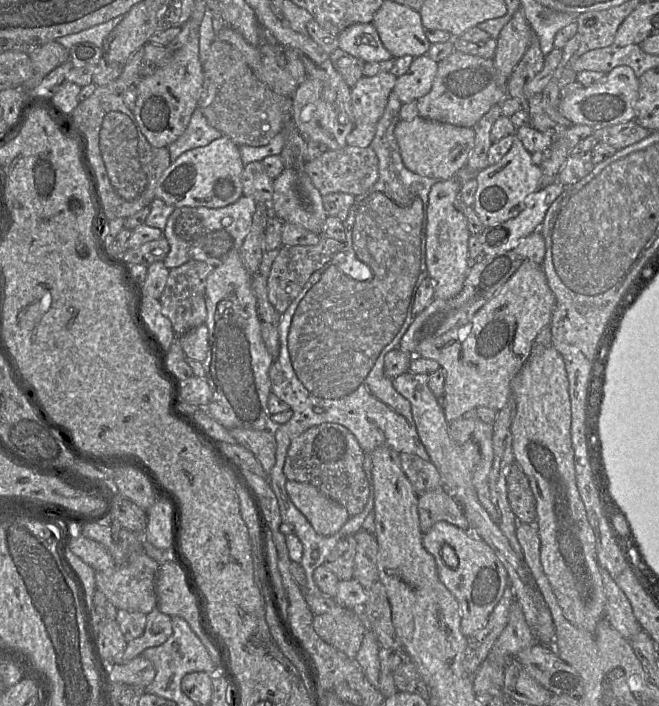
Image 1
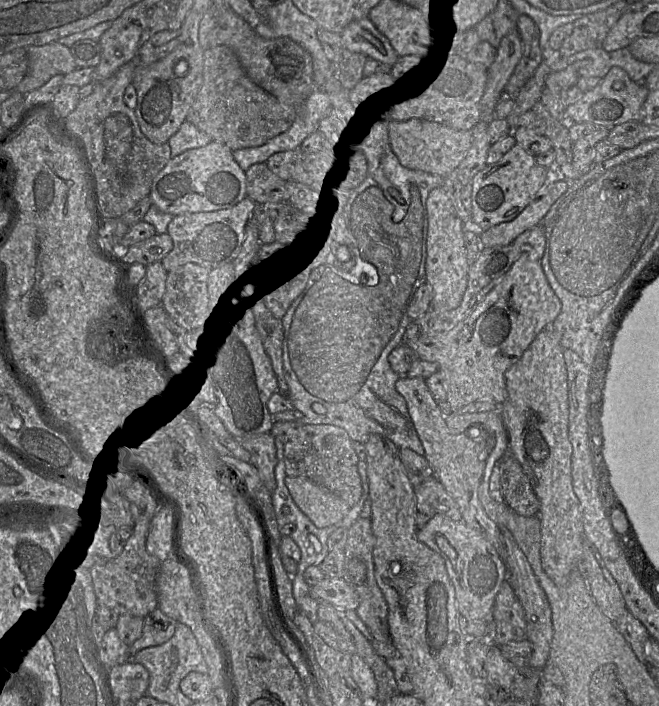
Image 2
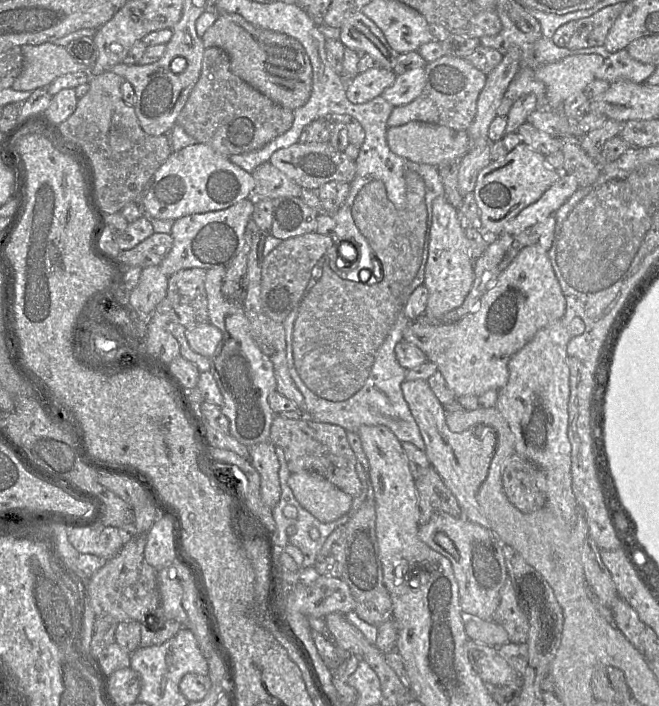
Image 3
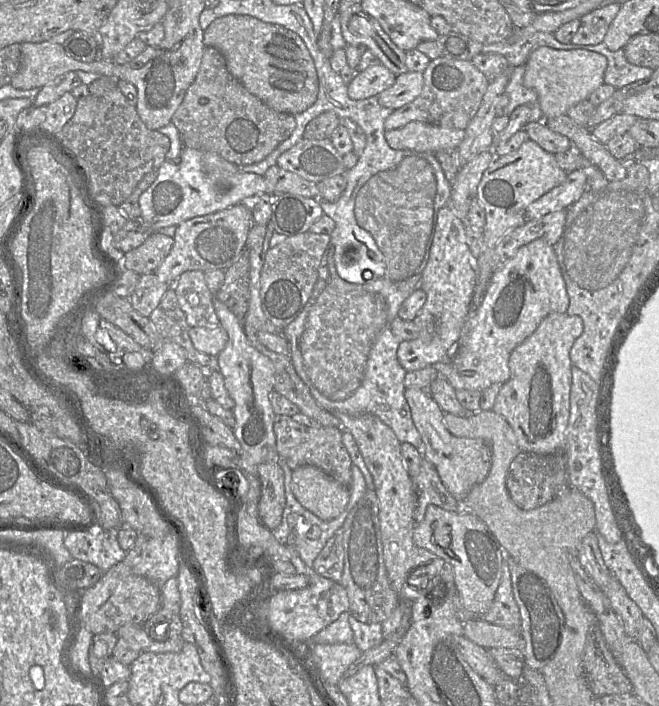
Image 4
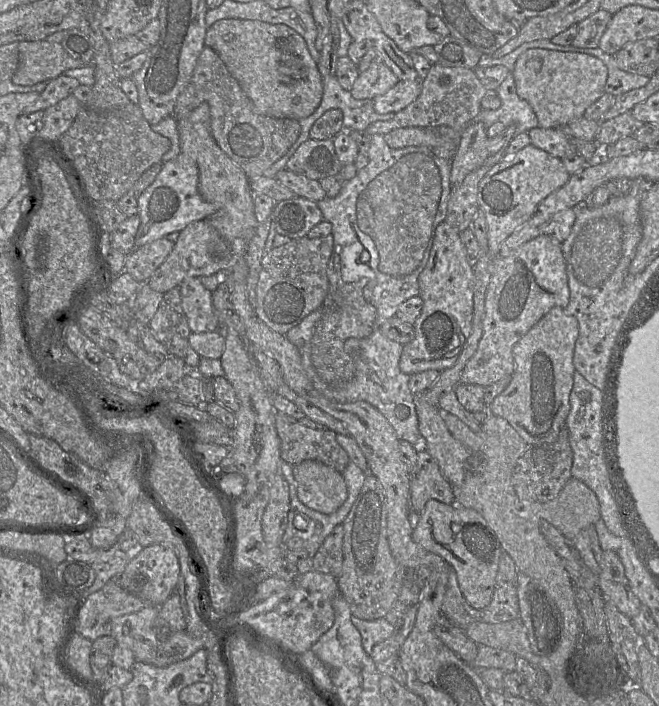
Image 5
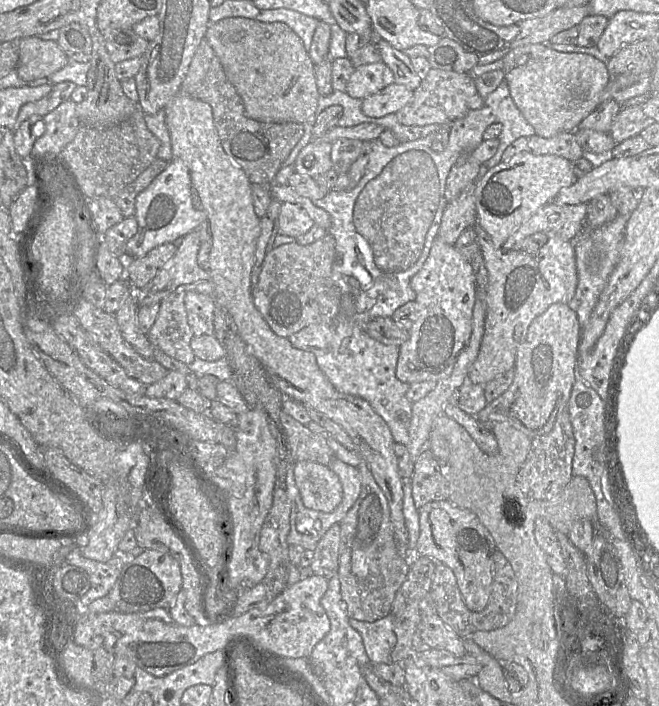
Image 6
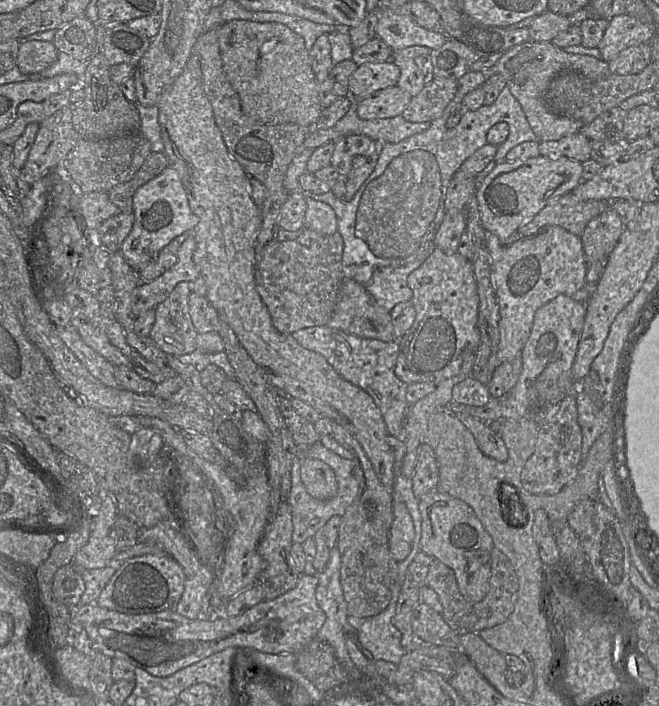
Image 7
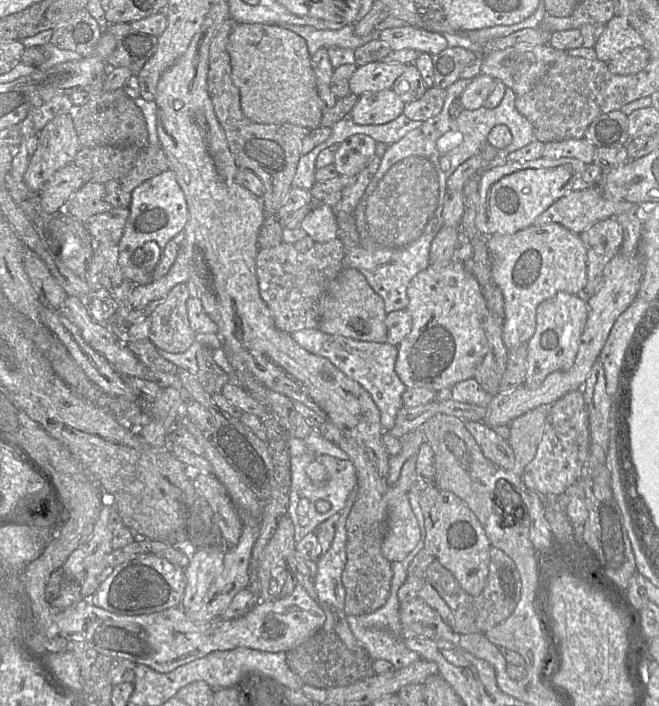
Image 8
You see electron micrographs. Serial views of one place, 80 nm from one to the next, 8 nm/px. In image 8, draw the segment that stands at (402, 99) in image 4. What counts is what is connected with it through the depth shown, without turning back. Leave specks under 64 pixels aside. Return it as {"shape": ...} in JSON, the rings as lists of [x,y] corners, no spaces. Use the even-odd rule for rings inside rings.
{"shape":[[[393,89],[369,92],[359,96],[351,116],[359,125],[382,125],[403,114],[405,105]]]}

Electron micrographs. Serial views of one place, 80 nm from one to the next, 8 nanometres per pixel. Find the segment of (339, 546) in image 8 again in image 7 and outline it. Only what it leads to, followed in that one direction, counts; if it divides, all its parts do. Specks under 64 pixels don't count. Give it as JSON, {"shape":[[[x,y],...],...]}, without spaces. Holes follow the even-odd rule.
{"shape":[[[336,545],[330,551],[330,556],[324,570],[316,573],[318,584],[315,597],[318,606],[326,615],[326,620],[316,638],[330,644],[335,651],[338,662],[352,673],[352,679],[362,678],[352,662],[346,648],[347,634],[354,629],[347,622],[347,605],[340,584],[341,558]]]}

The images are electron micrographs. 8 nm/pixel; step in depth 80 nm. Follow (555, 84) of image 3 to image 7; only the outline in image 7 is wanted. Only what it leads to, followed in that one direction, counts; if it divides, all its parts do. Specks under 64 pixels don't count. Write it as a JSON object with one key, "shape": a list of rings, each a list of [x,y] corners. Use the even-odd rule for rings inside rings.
{"shape":[[[527,41],[513,46],[494,65],[495,73],[500,74],[514,97],[519,101],[538,141],[559,140],[580,131],[580,122],[551,113],[545,106],[543,96],[552,80],[560,72],[572,70],[591,79],[602,79],[611,74],[608,62],[590,55],[566,52],[550,42]]]}

